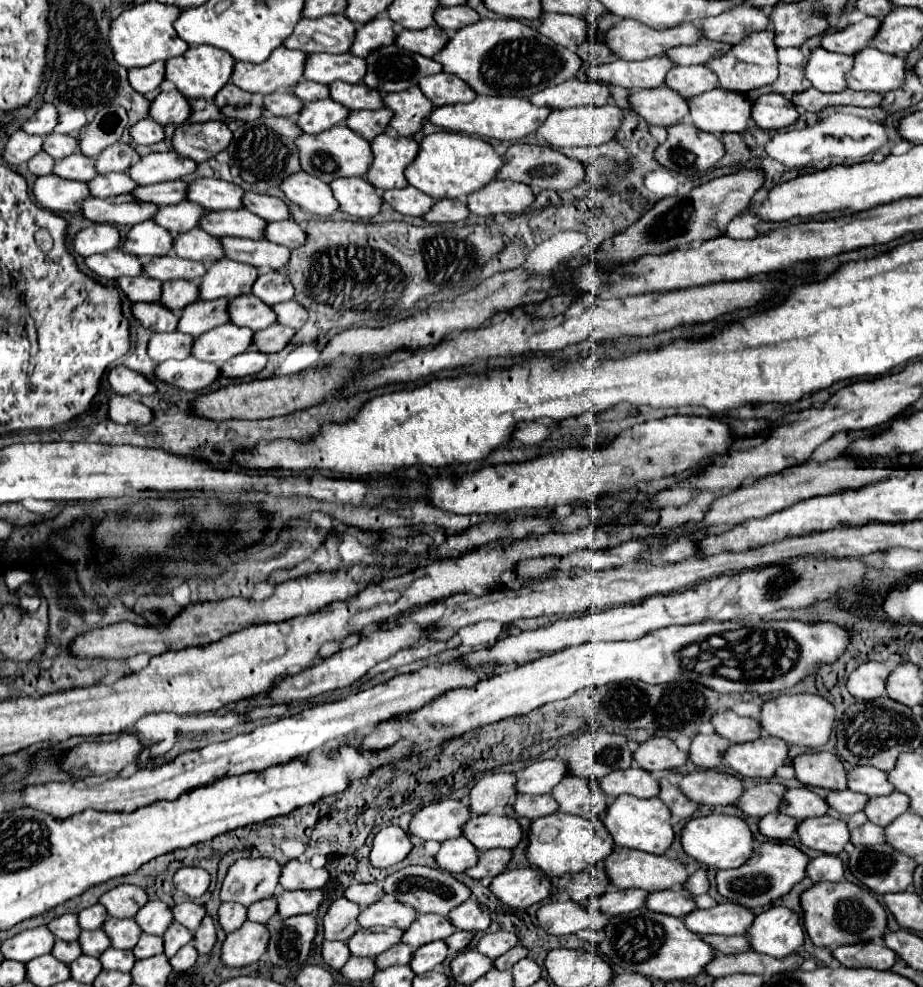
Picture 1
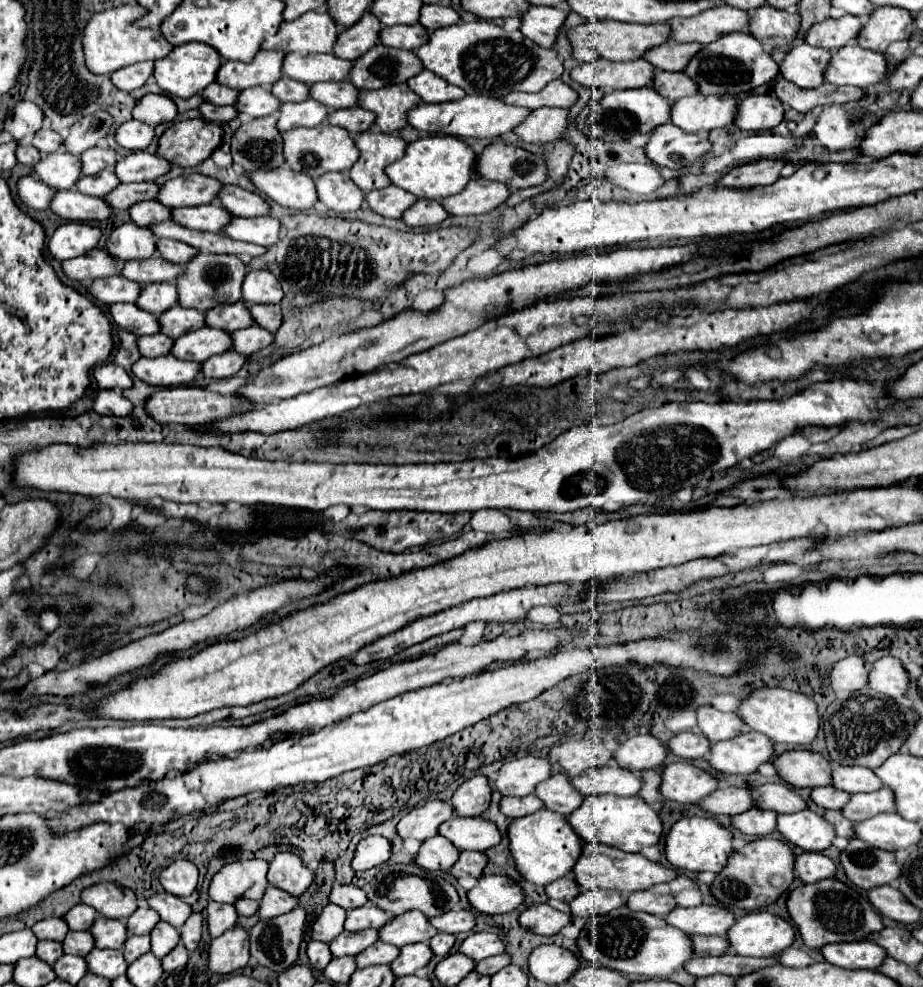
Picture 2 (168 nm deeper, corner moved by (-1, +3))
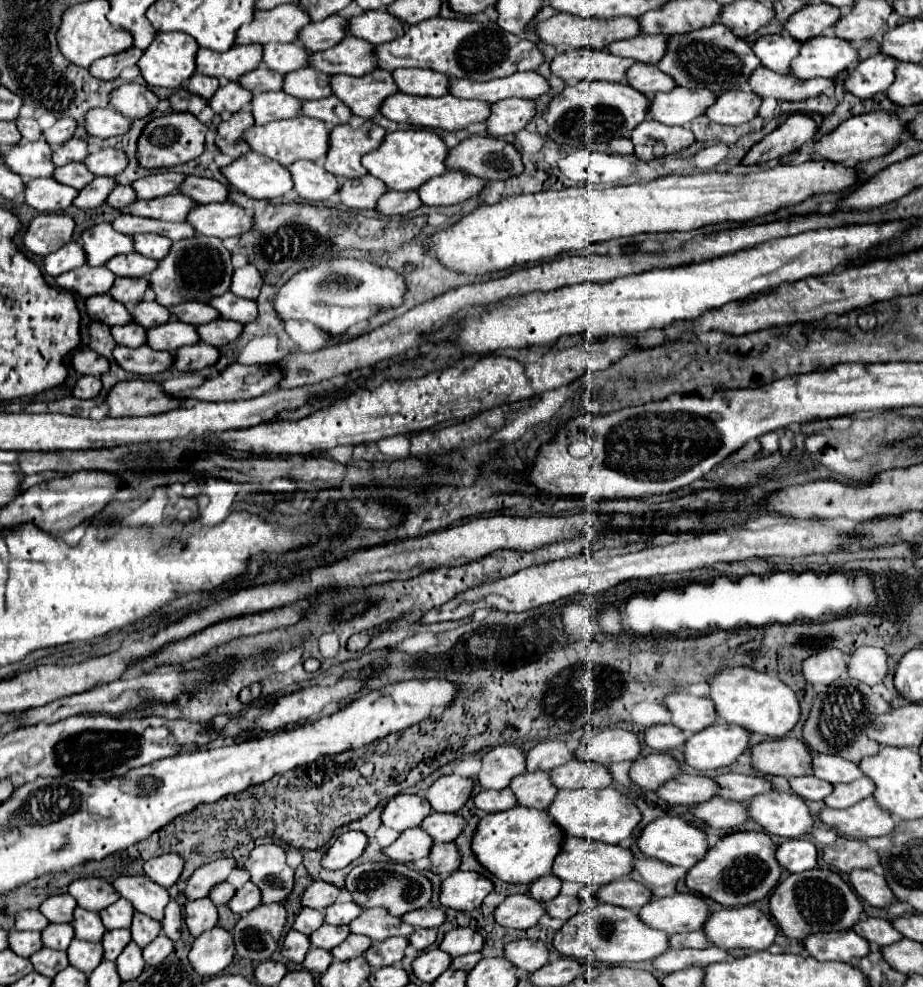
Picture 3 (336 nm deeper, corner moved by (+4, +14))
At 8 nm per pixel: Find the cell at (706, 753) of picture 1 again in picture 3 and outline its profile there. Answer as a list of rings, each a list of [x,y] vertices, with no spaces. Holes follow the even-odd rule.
[[[671,723],[655,725],[645,731],[645,743],[655,751],[667,751],[667,749],[681,747],[685,741],[687,741],[687,735]]]

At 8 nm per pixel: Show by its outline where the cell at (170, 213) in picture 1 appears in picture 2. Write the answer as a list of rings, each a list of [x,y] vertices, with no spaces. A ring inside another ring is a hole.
[[[156,200],[132,204],[132,208],[128,208],[128,214],[130,214],[130,220],[138,226],[148,226],[148,224],[170,220],[170,208],[162,206]]]

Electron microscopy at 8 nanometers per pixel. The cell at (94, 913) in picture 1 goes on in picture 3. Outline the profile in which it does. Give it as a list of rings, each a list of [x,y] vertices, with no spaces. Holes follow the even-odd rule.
[[[65,893],[65,895],[55,895],[43,901],[43,905],[39,907],[43,911],[43,915],[51,921],[51,923],[63,923],[69,919],[69,923],[73,921],[73,911],[77,909],[77,901]]]

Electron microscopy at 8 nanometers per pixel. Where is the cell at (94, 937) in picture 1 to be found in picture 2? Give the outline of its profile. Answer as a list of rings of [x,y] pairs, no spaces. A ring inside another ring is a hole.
[[[68,932],[68,936],[62,940],[64,954],[74,956],[86,956],[94,948],[94,940],[90,932]]]

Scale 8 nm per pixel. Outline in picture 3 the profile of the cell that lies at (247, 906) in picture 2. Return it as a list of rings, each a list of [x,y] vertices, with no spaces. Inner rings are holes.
[[[219,883],[209,893],[209,897],[215,901],[215,905],[227,905],[233,895],[235,895],[235,887],[231,883]]]

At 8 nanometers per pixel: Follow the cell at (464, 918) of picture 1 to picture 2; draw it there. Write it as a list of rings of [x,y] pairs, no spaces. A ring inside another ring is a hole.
[[[456,910],[456,912],[446,912],[444,916],[436,916],[430,920],[430,924],[438,932],[446,934],[460,934],[460,932],[470,932],[474,928],[474,914],[470,910]]]

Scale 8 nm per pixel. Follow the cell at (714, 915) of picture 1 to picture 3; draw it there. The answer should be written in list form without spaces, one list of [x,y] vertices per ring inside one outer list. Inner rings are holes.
[[[673,893],[663,899],[651,899],[639,915],[647,925],[663,929],[667,935],[675,935],[703,929],[711,911],[699,895]]]

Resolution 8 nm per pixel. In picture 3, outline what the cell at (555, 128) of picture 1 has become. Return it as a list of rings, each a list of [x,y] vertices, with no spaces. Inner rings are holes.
[[[503,99],[493,103],[487,131],[493,137],[515,135],[535,117],[535,101],[531,99]]]

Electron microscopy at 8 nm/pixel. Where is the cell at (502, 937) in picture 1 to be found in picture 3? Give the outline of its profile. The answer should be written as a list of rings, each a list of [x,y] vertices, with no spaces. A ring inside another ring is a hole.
[[[457,927],[453,931],[447,931],[441,945],[443,951],[447,951],[453,957],[465,955],[465,953],[473,953],[473,951],[481,951],[483,947],[483,937],[477,929],[471,927]]]

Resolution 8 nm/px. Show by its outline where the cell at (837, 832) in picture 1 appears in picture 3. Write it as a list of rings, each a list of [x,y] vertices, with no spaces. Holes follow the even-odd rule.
[[[763,793],[749,803],[749,817],[767,833],[781,837],[803,837],[813,827],[813,817],[795,793]]]

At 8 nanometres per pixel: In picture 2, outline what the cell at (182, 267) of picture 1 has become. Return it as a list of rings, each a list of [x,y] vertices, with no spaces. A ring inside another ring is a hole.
[[[150,256],[146,260],[132,260],[132,262],[126,262],[122,268],[122,276],[138,284],[172,282],[182,272],[184,272],[184,266],[170,264],[160,256]]]

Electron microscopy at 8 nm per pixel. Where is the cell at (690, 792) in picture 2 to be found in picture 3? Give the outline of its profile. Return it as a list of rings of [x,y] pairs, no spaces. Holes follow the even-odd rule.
[[[651,753],[643,759],[637,759],[629,775],[639,787],[655,791],[677,773],[681,773],[681,767],[675,757],[669,753]]]

